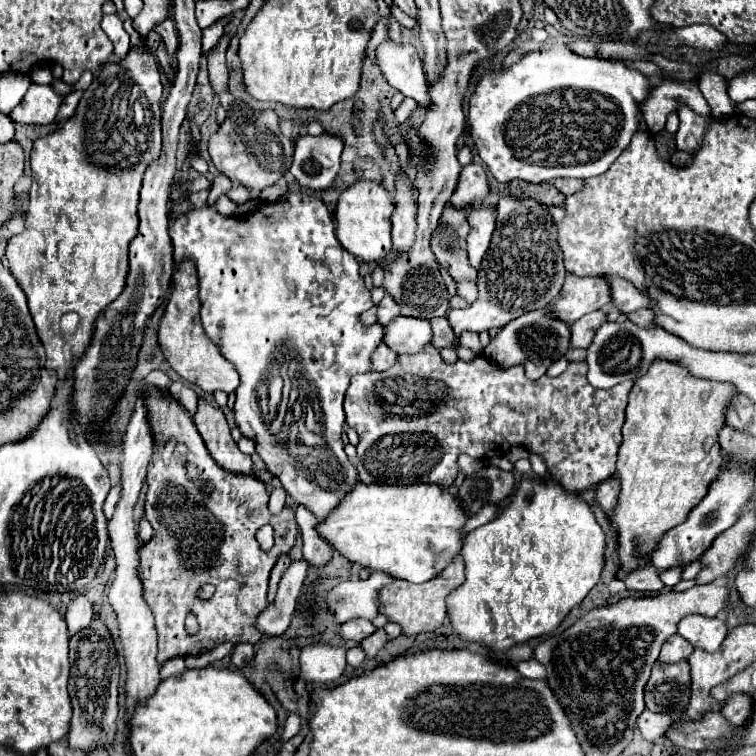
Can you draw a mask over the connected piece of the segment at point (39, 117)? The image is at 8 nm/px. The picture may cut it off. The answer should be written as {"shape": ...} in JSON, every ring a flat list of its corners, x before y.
{"shape":[[32,81,24,99,10,111,10,117,18,123,48,125,54,123,64,99,66,97,58,95,52,85,38,85]]}

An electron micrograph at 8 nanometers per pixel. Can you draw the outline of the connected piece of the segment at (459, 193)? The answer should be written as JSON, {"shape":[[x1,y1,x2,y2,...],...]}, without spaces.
{"shape":[[470,163,462,167,460,181,456,185,456,193,452,195,452,205,456,209,468,209,472,201,482,201,490,193,490,183,484,167,480,163]]}

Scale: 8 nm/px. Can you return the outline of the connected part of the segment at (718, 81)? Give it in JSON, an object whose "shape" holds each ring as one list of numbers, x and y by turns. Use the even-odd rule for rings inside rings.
{"shape":[[704,71,700,75,700,91,704,93,714,119,724,119,734,113,734,105,726,93,726,79,718,73]]}

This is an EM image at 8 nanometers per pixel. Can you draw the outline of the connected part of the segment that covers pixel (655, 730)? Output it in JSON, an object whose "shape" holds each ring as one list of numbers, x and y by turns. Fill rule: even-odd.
{"shape":[[644,709,644,713,638,717,638,727,648,741,656,741,660,733,666,733,666,729,672,725,672,717,668,713,652,713,650,709]]}

